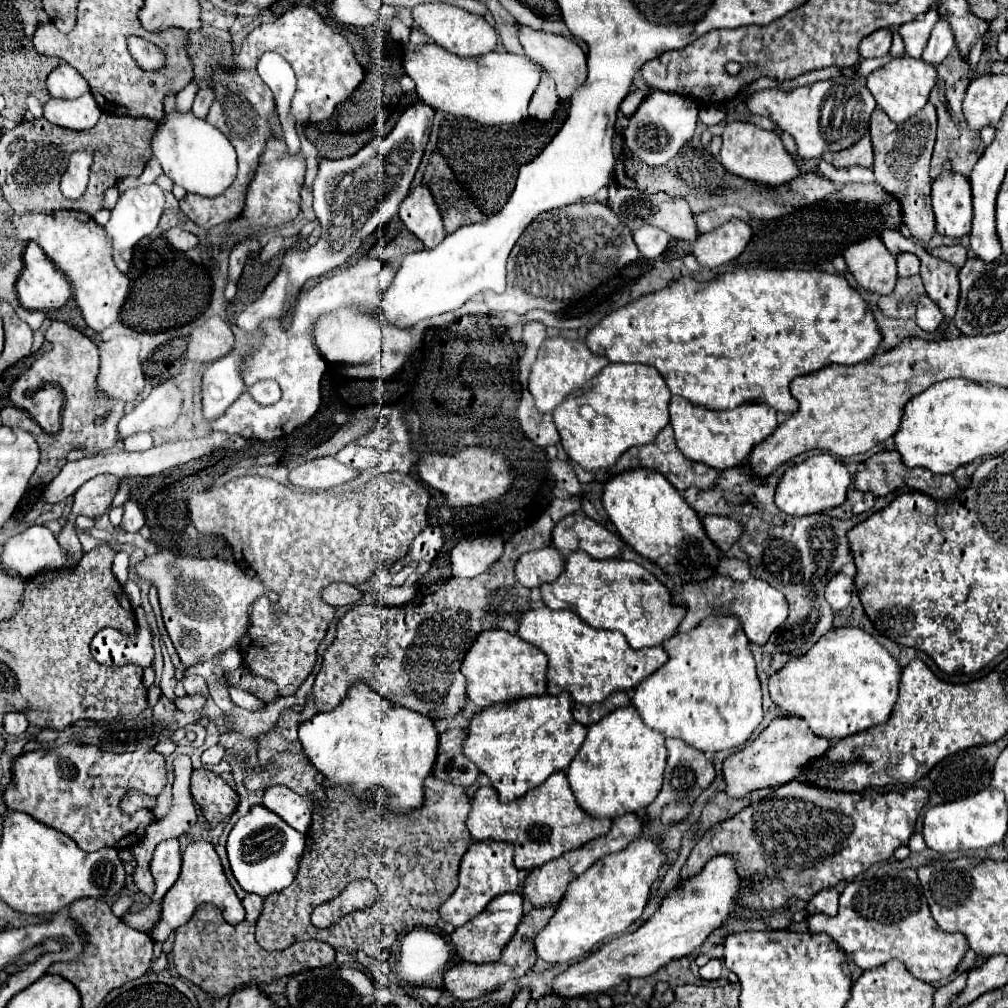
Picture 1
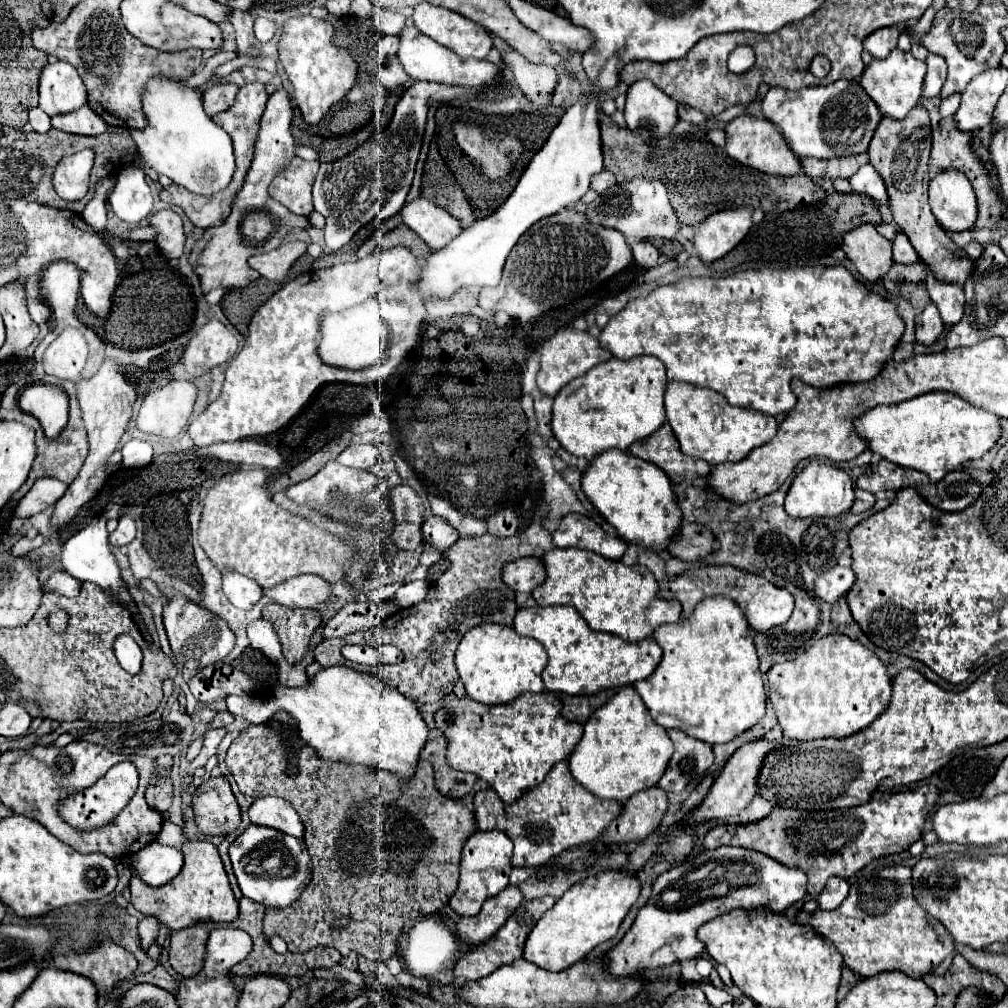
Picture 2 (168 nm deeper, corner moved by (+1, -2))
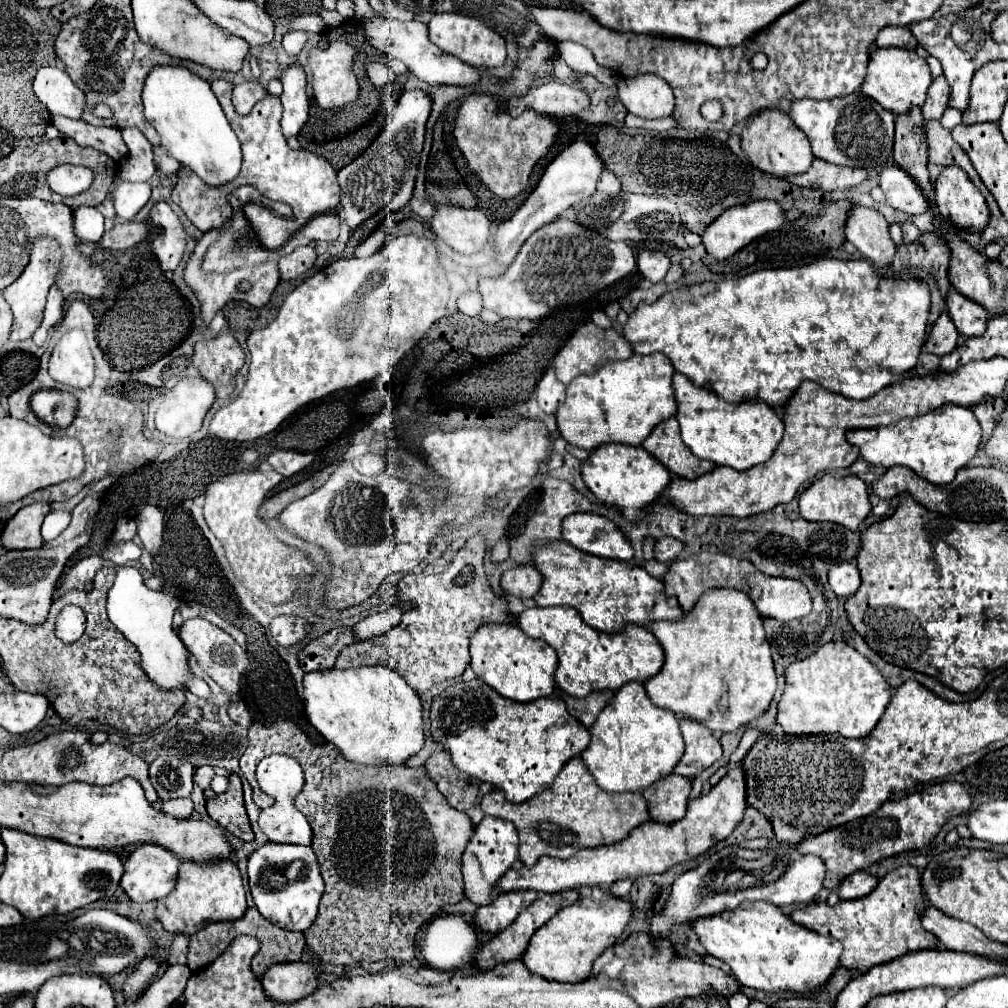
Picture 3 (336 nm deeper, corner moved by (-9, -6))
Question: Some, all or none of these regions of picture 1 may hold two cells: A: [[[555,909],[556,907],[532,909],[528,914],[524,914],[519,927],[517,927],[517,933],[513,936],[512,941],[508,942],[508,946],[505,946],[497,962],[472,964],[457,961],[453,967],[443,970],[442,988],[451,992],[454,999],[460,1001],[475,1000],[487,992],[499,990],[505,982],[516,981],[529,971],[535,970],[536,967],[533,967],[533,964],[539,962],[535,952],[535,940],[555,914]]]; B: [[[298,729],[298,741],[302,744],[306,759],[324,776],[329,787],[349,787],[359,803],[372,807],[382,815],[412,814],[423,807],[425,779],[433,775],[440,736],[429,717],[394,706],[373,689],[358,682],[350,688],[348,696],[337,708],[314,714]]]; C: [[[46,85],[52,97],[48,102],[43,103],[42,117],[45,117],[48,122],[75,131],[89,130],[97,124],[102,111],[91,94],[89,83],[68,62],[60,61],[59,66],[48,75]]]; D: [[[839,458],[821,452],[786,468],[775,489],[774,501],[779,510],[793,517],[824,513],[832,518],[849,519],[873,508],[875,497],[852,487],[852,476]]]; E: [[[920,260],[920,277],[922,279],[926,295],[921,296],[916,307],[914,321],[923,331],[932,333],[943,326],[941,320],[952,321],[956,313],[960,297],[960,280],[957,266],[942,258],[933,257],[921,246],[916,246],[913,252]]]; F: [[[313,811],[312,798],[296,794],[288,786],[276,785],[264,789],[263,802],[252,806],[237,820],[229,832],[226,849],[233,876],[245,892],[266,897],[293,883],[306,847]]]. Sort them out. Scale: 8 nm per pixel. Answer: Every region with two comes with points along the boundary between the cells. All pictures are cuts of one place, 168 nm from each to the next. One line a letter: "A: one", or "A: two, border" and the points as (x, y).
A: one
B: one
C: two, border (89, 91), (71, 98), (51, 97)
D: two, border (851, 486), (847, 490), (844, 500), (838, 506), (826, 509), (823, 512)
E: two, border (926, 295), (935, 302), (945, 319)
F: two, border (262, 802), (292, 827), (305, 835)

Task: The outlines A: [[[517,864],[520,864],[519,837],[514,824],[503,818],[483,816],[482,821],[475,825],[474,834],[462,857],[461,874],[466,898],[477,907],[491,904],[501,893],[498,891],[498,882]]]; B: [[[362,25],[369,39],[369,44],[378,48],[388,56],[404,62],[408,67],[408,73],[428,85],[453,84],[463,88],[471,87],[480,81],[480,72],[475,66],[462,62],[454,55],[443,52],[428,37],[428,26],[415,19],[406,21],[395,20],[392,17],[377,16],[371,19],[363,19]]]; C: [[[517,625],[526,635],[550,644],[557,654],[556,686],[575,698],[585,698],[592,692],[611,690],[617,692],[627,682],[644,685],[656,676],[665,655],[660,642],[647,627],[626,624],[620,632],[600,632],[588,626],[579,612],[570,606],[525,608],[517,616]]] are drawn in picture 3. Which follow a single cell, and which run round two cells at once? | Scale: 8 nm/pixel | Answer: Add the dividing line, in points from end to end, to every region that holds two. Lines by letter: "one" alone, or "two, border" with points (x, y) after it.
A: one
B: one
C: one

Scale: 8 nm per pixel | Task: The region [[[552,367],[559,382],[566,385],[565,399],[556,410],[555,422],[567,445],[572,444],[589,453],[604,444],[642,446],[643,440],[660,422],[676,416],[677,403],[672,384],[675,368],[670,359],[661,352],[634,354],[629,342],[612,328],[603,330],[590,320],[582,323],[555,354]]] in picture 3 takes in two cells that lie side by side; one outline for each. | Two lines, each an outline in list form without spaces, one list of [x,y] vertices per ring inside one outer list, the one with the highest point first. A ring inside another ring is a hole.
[[[589,320],[579,325],[562,349],[559,349],[559,352],[555,354],[552,367],[559,382],[568,385],[577,376],[595,374],[597,369],[604,366],[606,362],[625,360],[631,354],[633,352],[629,342],[616,330],[612,328],[603,330]]]
[[[661,352],[648,355],[631,354],[625,360],[606,362],[592,375],[577,376],[565,388],[565,399],[555,413],[558,433],[567,445],[577,446],[586,452],[594,452],[604,444],[642,446],[643,440],[650,436],[660,422],[675,417],[677,403],[672,377],[675,368],[670,359]]]

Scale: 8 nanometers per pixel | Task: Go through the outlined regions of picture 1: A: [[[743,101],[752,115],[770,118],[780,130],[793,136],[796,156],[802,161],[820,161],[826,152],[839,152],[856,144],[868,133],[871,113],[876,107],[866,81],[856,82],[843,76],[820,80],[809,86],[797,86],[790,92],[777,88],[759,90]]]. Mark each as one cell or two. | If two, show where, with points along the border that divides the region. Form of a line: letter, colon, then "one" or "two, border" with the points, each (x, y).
A: one

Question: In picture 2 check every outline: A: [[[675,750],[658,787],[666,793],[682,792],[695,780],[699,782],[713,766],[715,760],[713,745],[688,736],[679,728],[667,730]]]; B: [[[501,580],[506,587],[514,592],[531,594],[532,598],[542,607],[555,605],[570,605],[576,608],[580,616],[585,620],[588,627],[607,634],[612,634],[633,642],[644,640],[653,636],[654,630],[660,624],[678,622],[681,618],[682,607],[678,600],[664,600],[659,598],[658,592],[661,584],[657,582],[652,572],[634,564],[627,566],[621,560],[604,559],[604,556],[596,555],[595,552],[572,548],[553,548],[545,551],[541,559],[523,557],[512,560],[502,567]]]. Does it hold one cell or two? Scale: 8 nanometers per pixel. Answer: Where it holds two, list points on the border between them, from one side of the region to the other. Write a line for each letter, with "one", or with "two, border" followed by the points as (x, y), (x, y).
A: one
B: two, border (541, 559), (545, 570), (545, 578), (531, 593)

